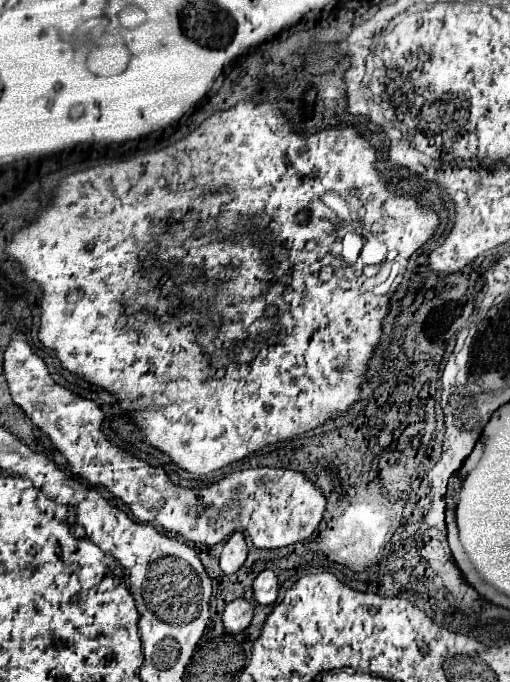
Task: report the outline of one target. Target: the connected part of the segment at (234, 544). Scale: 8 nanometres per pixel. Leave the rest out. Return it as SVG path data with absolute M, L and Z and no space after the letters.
M234 532L224 542L224 548L222 548L222 554L220 554L222 572L224 574L234 574L244 564L246 554L248 554L248 548L246 548L246 542L244 542L244 534L242 532Z

